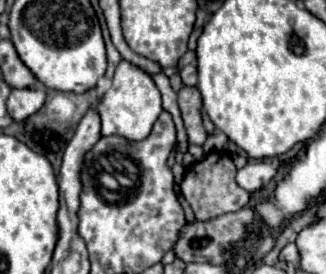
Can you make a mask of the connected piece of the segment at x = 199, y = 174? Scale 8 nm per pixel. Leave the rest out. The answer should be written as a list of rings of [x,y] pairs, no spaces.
[[[212,152],[208,156],[204,156],[204,160],[190,166],[186,170],[186,176],[184,176],[180,188],[182,188],[184,198],[192,206],[196,220],[210,220],[210,218],[218,218],[228,212],[236,212],[236,210],[244,208],[250,200],[250,194],[236,184],[236,166],[234,166],[232,158],[228,154],[220,154],[220,152]]]

